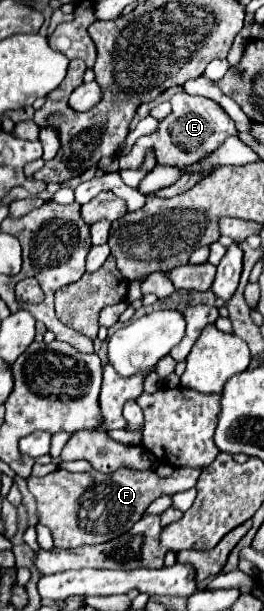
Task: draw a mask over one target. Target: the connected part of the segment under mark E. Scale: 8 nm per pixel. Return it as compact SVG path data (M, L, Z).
M178 92L170 98L170 104L172 104L172 114L166 116L158 124L158 130L154 130L148 136L138 138L138 142L132 146L132 150L126 156L120 156L120 168L138 170L144 164L148 150L154 150L156 162L162 166L186 168L186 166L198 162L200 158L204 158L206 154L214 152L228 136L238 134L232 118L210 98Z

